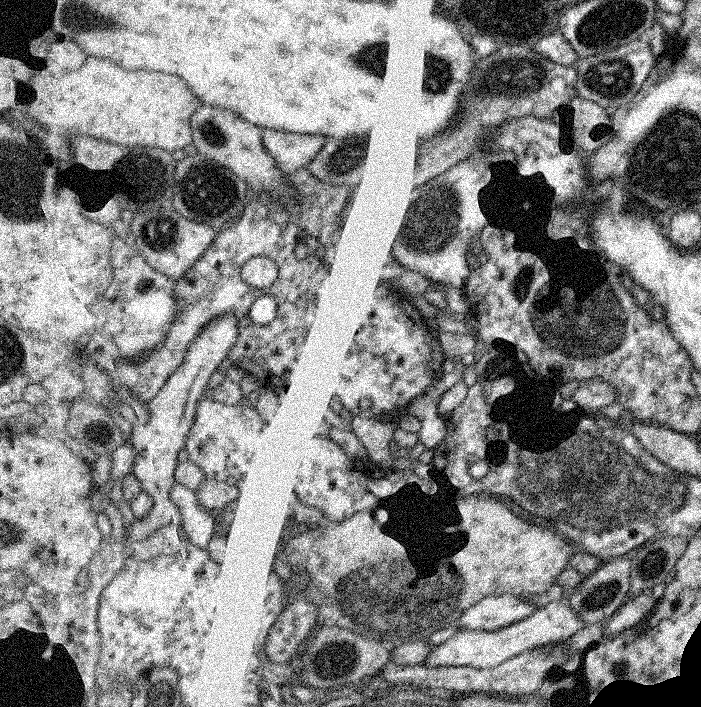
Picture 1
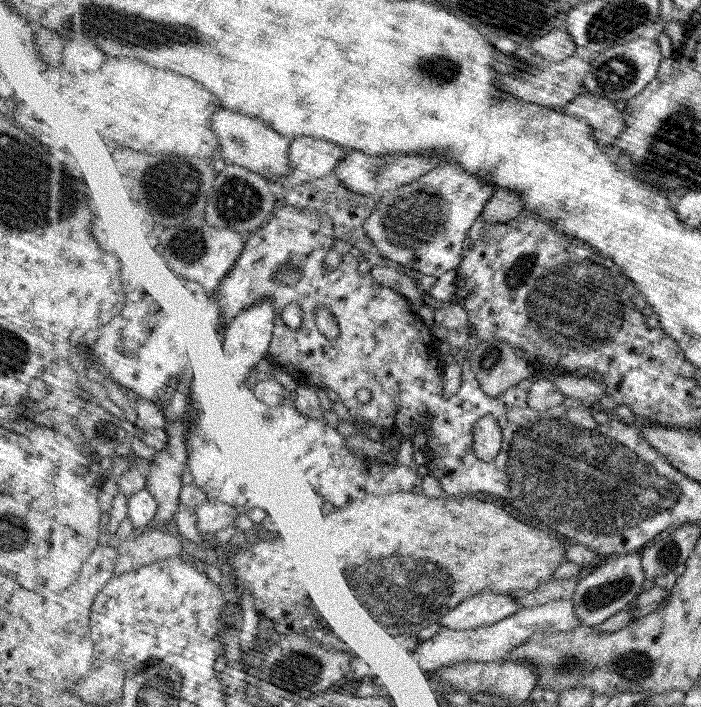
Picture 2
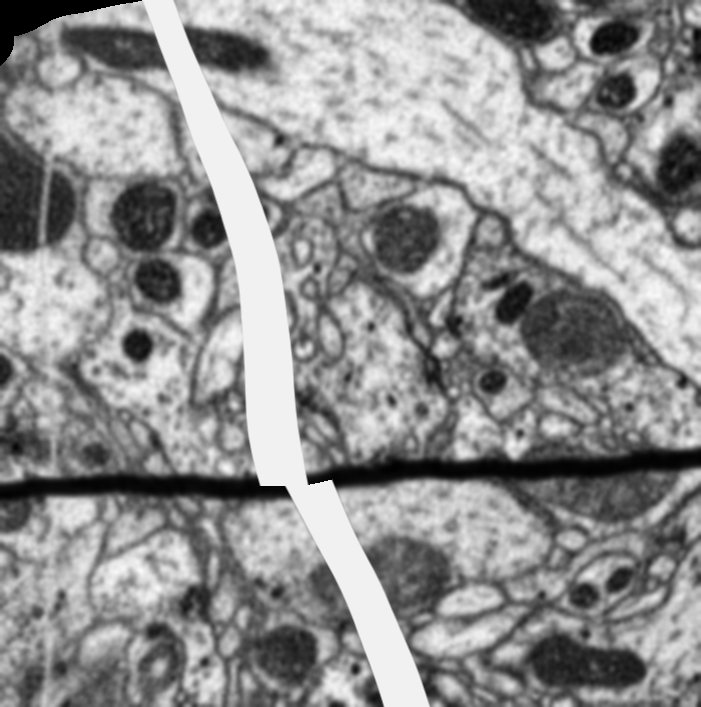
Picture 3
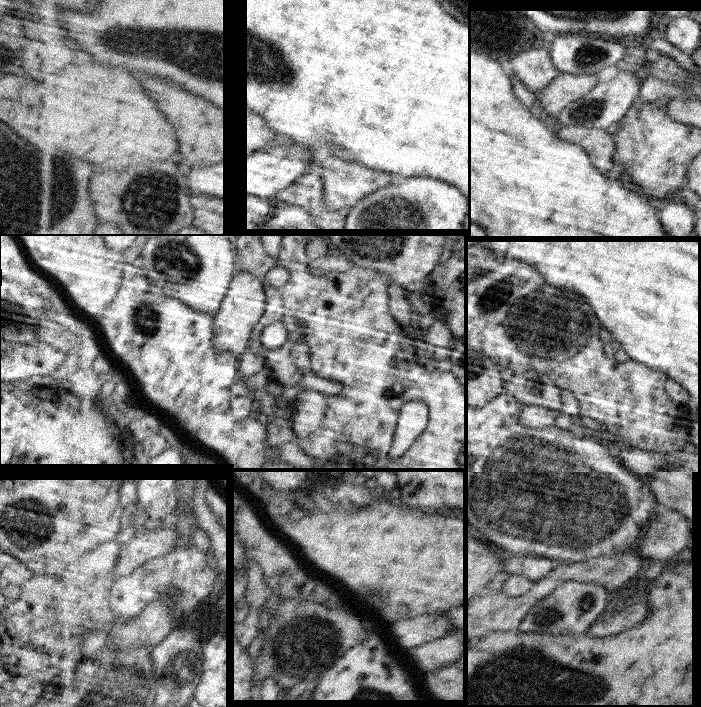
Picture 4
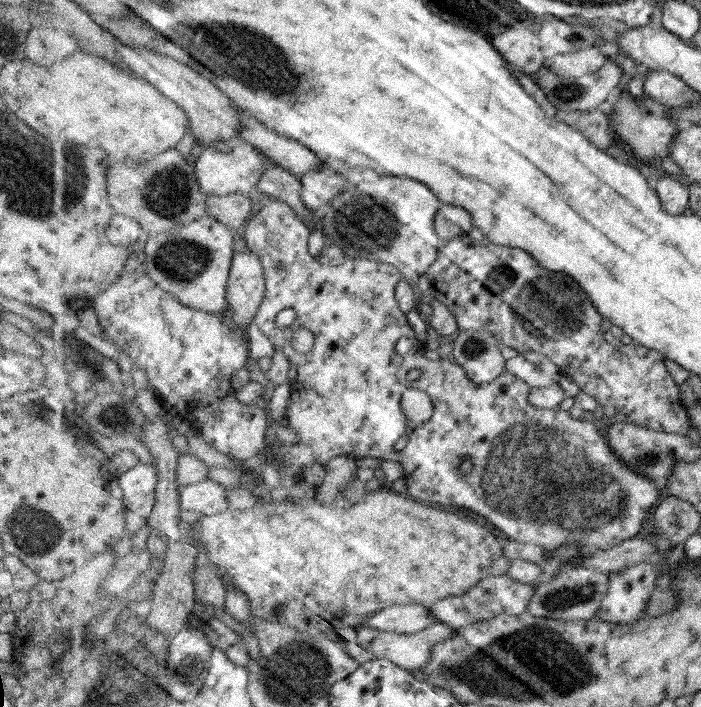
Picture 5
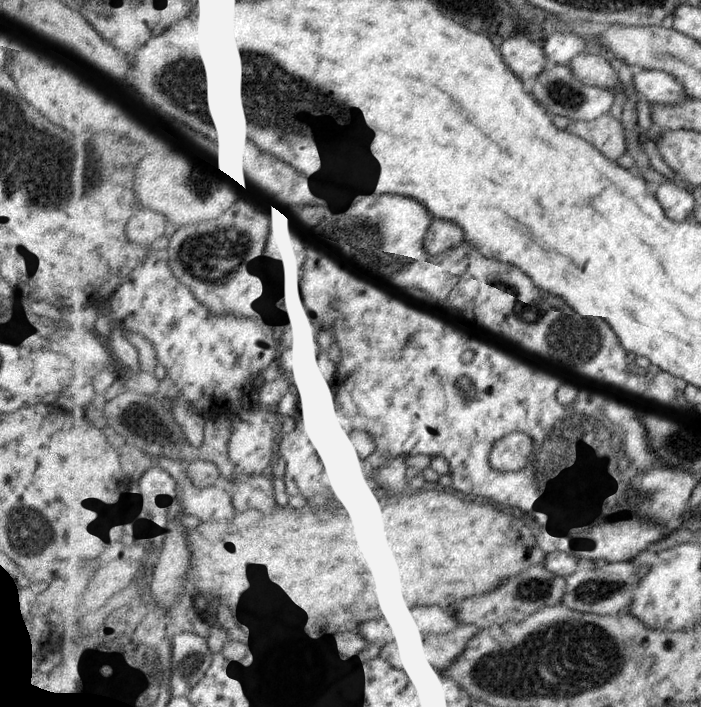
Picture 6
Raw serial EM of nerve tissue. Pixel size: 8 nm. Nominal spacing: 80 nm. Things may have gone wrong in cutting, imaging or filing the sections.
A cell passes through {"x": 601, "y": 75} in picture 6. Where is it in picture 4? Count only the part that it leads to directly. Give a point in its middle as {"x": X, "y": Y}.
{"x": 567, "y": 88}

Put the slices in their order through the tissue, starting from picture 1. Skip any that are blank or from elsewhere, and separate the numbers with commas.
1, 2, 3, 4, 5, 6

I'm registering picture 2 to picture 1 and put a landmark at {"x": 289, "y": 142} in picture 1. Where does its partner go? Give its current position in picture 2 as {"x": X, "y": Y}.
{"x": 325, "y": 152}

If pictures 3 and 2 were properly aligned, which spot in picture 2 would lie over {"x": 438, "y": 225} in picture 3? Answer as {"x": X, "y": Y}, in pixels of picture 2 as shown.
{"x": 440, "y": 206}

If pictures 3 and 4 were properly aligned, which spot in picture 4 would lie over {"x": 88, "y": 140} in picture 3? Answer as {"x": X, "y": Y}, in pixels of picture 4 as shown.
{"x": 84, "y": 128}

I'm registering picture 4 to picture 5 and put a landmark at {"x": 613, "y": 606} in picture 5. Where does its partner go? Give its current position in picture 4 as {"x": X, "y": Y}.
{"x": 603, "y": 616}

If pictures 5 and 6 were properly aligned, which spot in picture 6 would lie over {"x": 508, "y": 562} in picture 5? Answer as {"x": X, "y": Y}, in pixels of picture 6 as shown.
{"x": 552, "y": 556}

